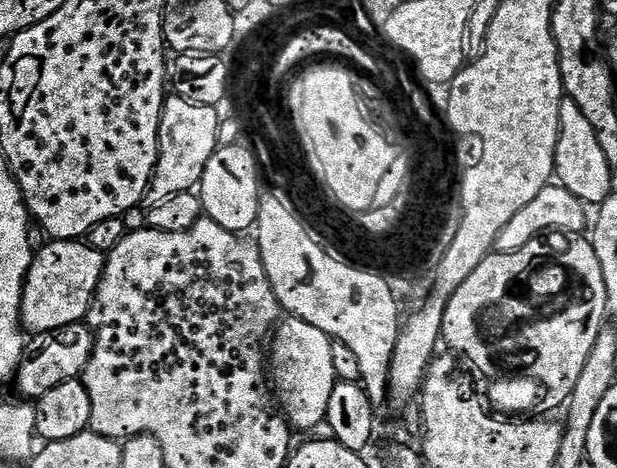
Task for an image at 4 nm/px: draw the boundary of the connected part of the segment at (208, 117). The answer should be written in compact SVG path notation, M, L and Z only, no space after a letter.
M178 95L168 96L163 102L163 118L159 128L159 158L155 164L155 176L147 190L146 200L151 203L164 201L178 193L192 192L198 186L205 171L205 163L219 148L220 110L213 105L186 101Z

